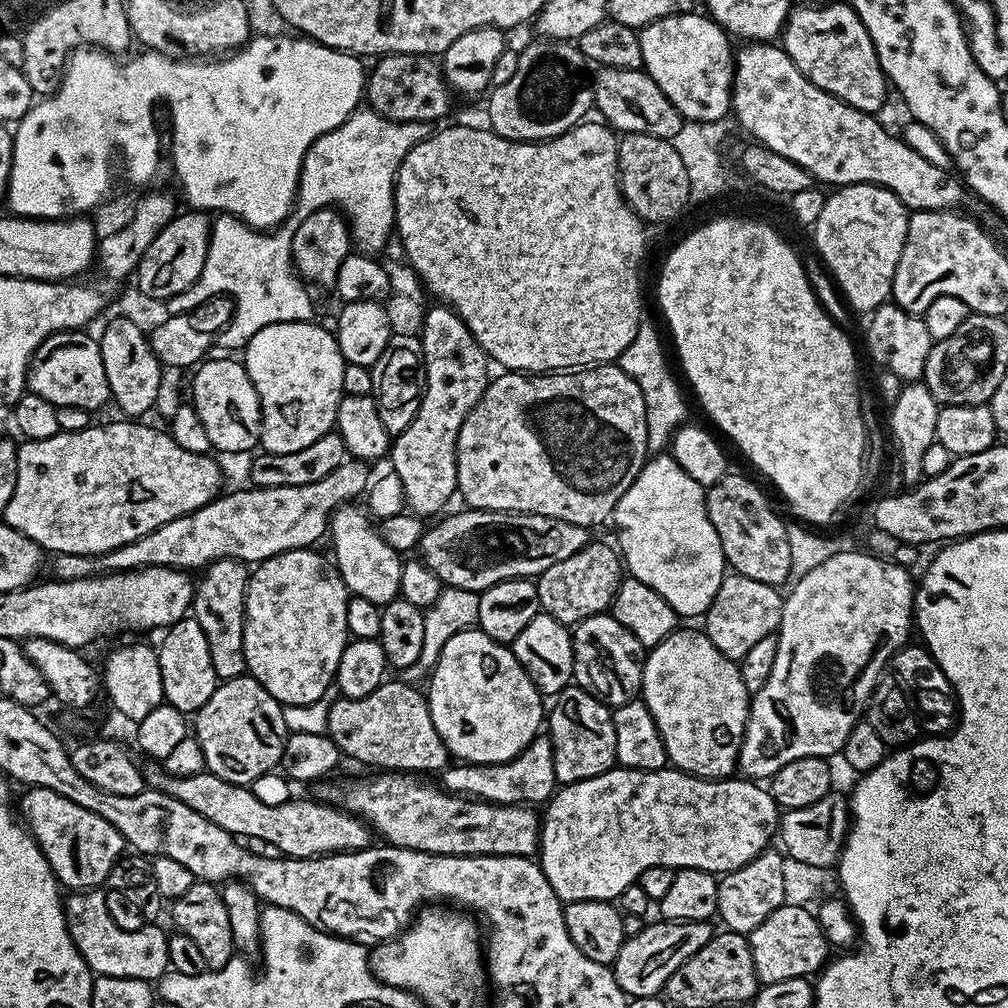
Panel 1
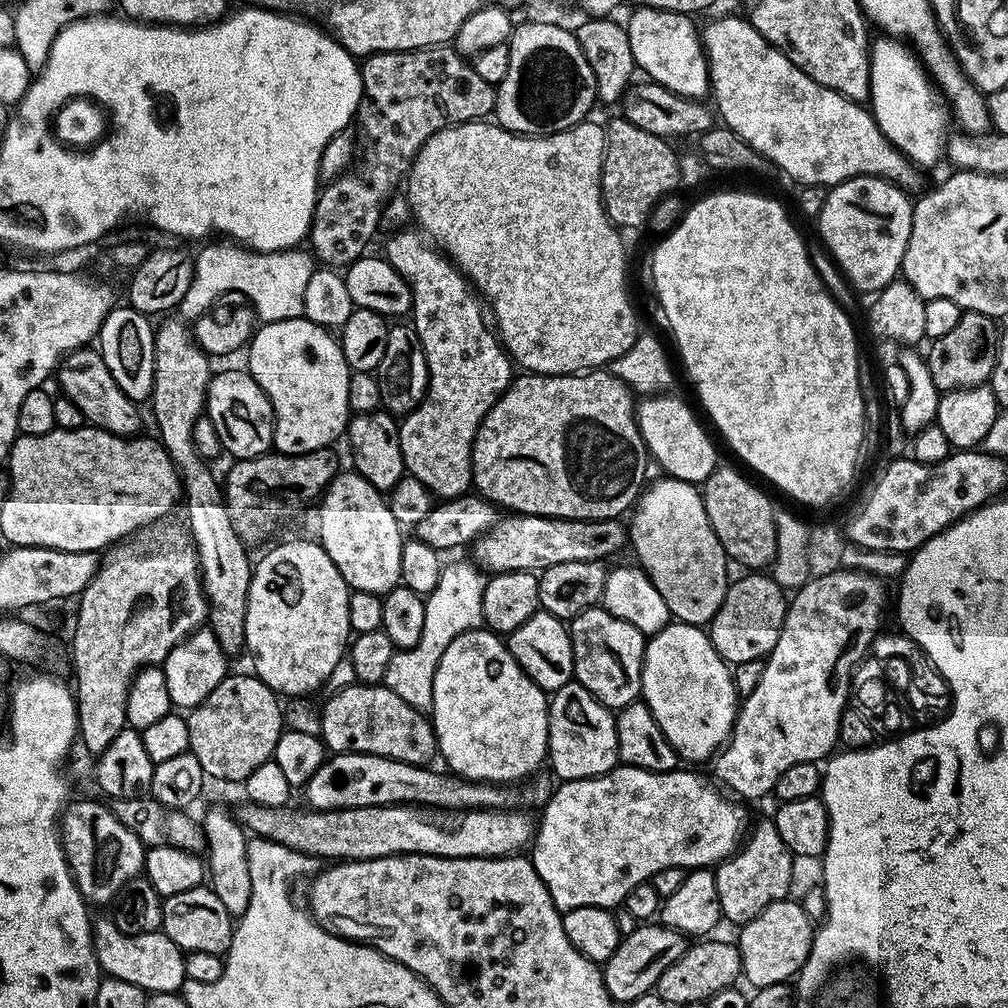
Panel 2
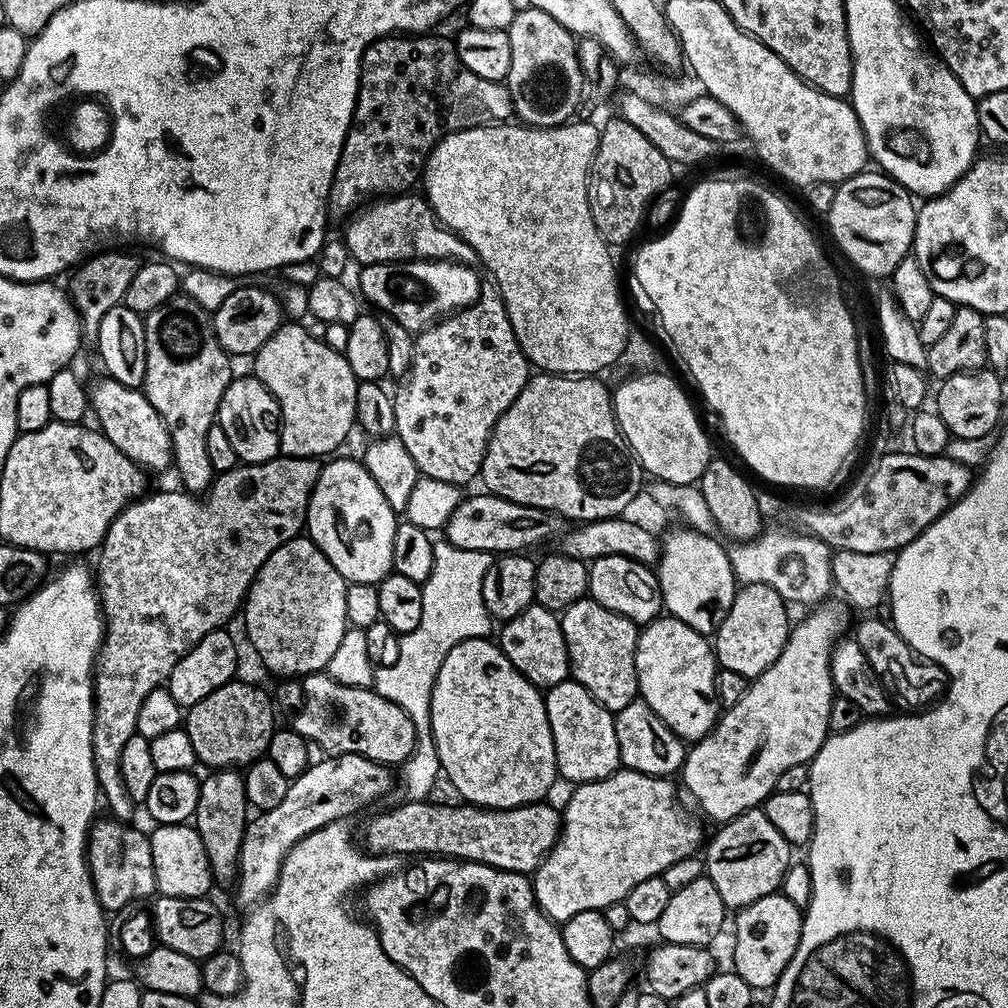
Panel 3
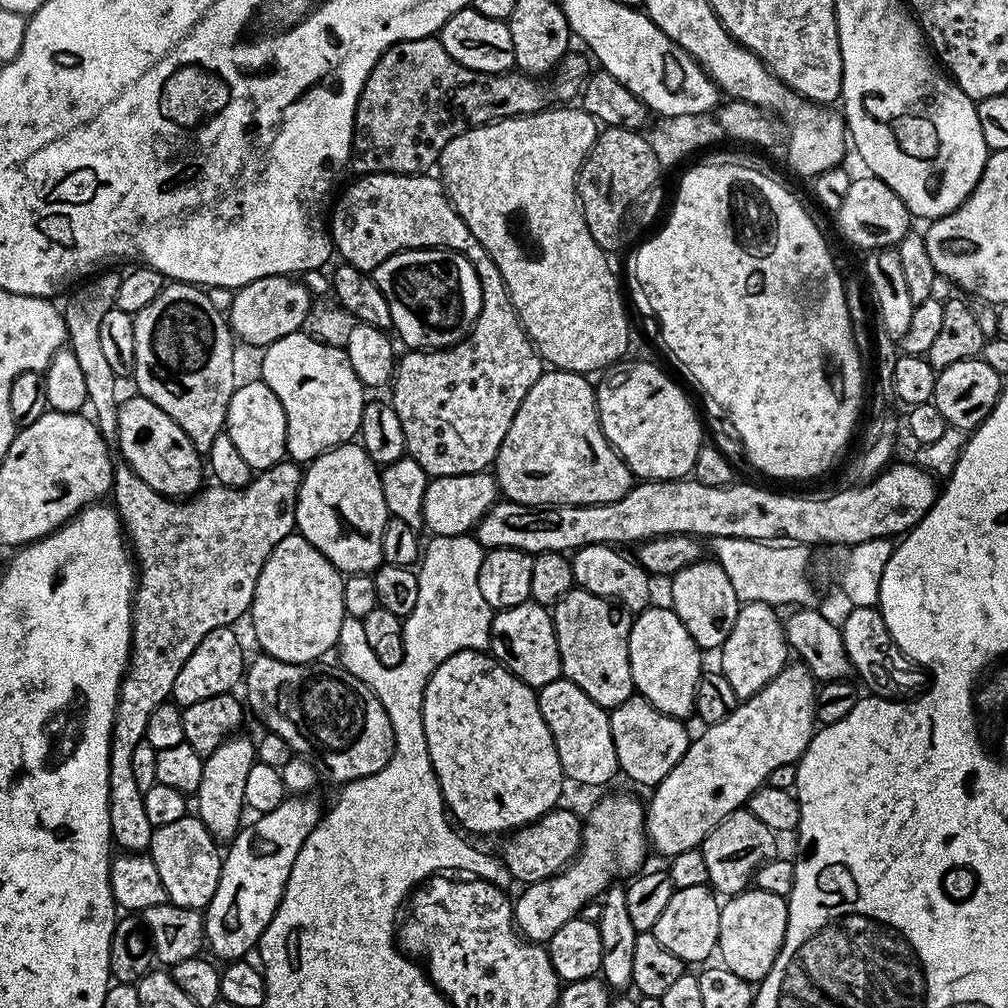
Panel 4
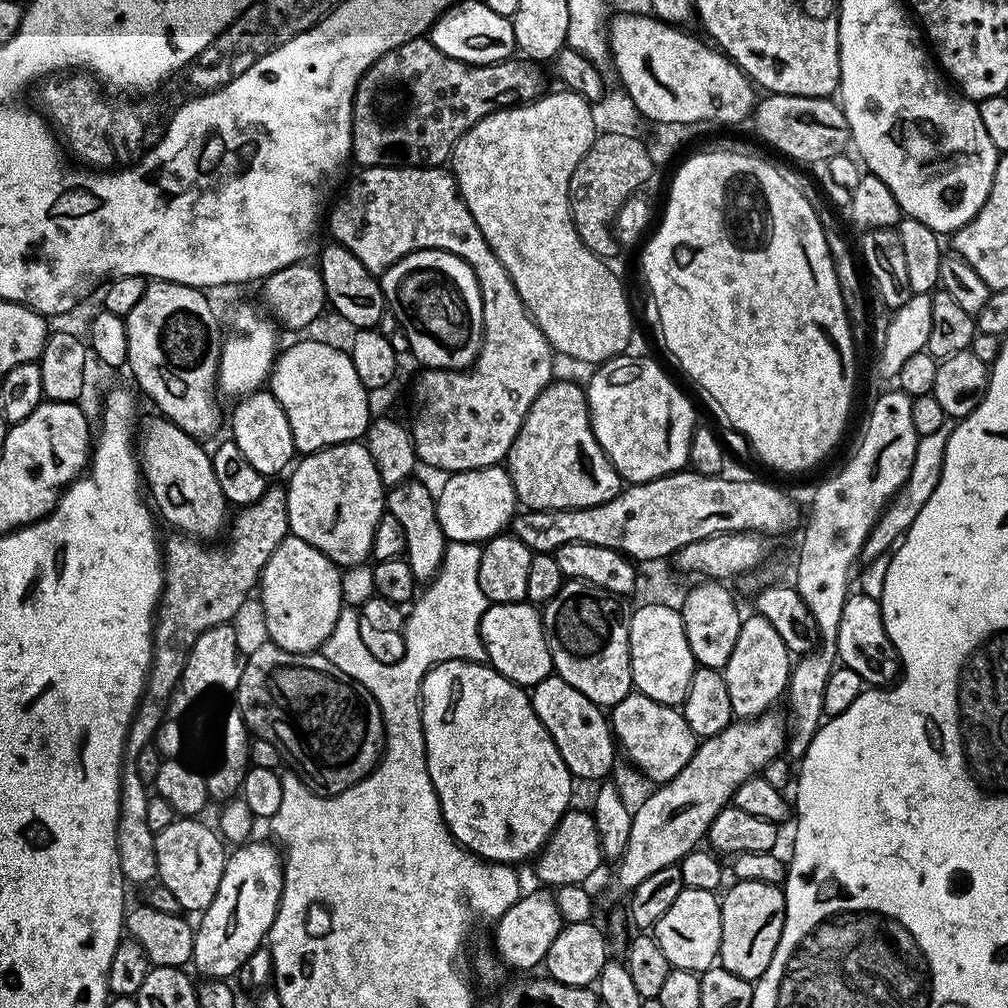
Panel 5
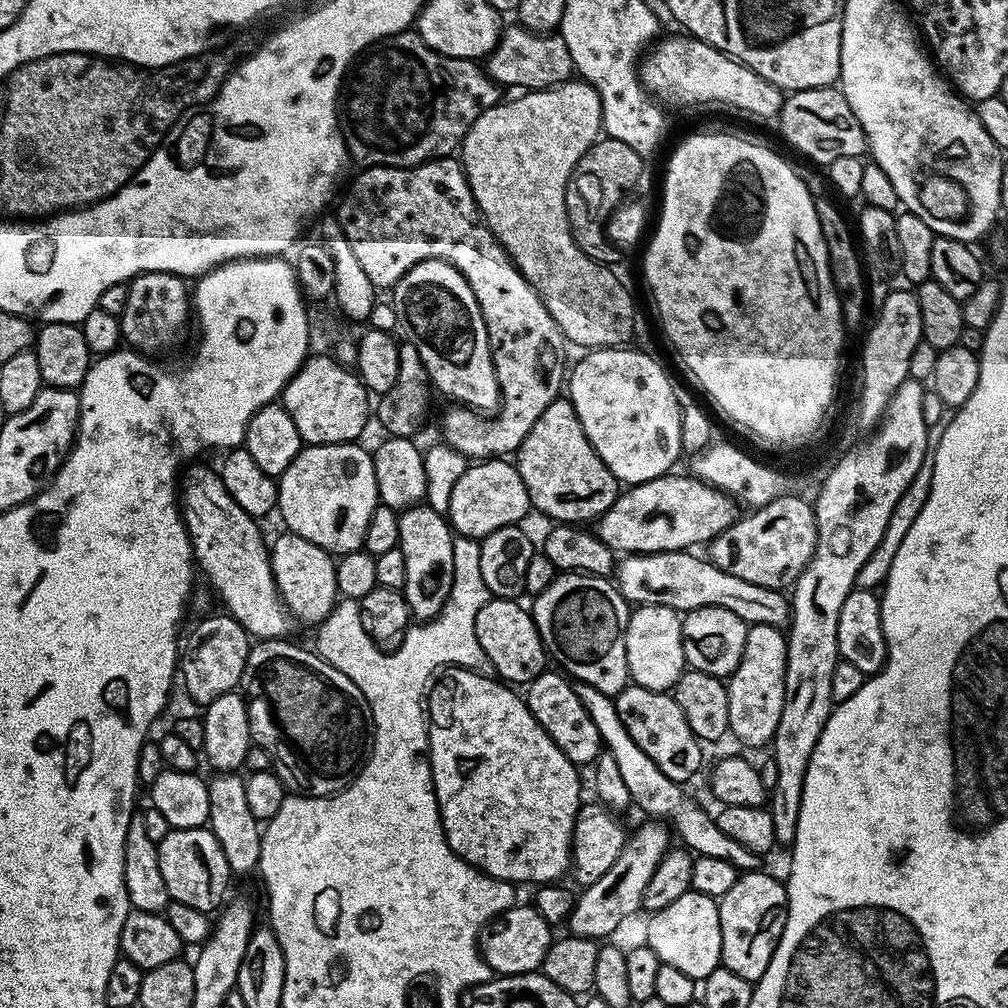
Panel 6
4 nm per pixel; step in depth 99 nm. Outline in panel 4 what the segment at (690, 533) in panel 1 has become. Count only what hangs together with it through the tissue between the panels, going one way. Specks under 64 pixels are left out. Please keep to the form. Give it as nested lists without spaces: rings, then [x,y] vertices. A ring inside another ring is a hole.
[[[701,558],[697,564],[678,570],[671,577],[672,601],[670,607],[678,614],[682,626],[694,638],[701,650],[718,650],[726,642],[730,630],[734,630],[734,618],[738,618],[741,600],[734,594],[730,579],[720,564],[712,558]]]

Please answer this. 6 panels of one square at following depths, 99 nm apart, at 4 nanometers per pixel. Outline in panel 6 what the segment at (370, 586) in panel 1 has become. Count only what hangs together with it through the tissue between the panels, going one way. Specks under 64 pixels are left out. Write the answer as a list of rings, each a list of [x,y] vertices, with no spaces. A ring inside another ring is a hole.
[[[349,442],[301,447],[278,478],[278,513],[284,519],[283,527],[336,558],[363,549],[366,526],[370,526],[370,514],[378,503],[372,452],[360,446]]]

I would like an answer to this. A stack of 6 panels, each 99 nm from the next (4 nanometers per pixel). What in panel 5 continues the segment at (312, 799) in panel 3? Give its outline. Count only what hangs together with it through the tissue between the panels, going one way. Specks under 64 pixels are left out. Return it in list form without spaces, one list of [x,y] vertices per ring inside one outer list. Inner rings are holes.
[[[258,838],[231,849],[224,861],[222,882],[218,882],[218,894],[214,894],[214,902],[199,917],[200,925],[195,925],[194,950],[191,967],[196,967],[204,978],[232,978],[244,967],[244,963],[267,941],[268,932],[272,928],[274,918],[280,909],[280,899],[284,889],[284,862],[282,852],[275,843],[263,844]]]

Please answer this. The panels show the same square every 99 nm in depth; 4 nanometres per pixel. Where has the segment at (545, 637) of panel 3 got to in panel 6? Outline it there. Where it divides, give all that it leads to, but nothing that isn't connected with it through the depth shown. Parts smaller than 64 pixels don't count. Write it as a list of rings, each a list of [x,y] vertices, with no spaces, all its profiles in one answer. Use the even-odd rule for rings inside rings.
[[[490,598],[482,610],[478,610],[476,623],[478,642],[486,650],[495,675],[512,686],[527,686],[546,670],[546,649],[532,620],[531,611],[516,600]]]

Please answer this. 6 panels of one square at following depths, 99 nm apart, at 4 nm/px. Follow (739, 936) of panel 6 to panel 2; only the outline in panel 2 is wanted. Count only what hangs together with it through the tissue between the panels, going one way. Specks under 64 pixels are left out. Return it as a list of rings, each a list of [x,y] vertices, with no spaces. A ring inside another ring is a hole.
[[[779,900],[766,906],[766,910],[758,914],[758,918],[739,929],[738,947],[742,976],[745,981],[748,979],[752,983],[753,989],[791,981],[810,954],[814,921],[807,916],[802,904],[794,900]]]

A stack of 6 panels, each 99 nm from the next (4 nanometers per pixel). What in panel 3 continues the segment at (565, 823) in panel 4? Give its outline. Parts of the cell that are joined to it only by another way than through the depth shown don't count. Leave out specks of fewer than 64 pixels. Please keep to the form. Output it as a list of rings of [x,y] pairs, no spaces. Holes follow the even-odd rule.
[[[408,800],[372,816],[358,832],[361,845],[373,856],[451,858],[494,866],[507,872],[535,873],[560,837],[559,807],[537,802],[517,808],[477,808],[467,802],[432,804]]]

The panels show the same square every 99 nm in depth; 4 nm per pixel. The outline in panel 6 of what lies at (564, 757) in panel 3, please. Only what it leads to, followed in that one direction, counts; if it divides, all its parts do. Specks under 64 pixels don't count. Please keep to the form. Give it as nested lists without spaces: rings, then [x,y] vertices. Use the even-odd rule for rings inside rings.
[[[545,670],[537,680],[527,685],[528,708],[534,714],[536,721],[544,727],[546,734],[550,734],[550,738],[558,746],[558,750],[562,750],[562,754],[566,754],[566,758],[570,758],[572,764],[577,766],[595,765],[602,751],[598,726],[594,726],[594,722],[590,722],[590,714],[586,714],[575,687],[559,671],[556,672]]]

